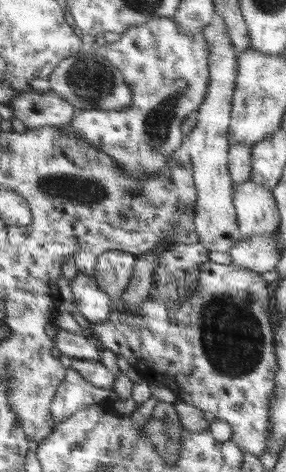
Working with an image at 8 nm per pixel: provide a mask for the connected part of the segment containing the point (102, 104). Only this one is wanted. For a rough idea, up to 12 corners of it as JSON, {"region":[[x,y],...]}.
{"region":[[89,48],[47,80],[79,111],[133,100],[120,70]]}

